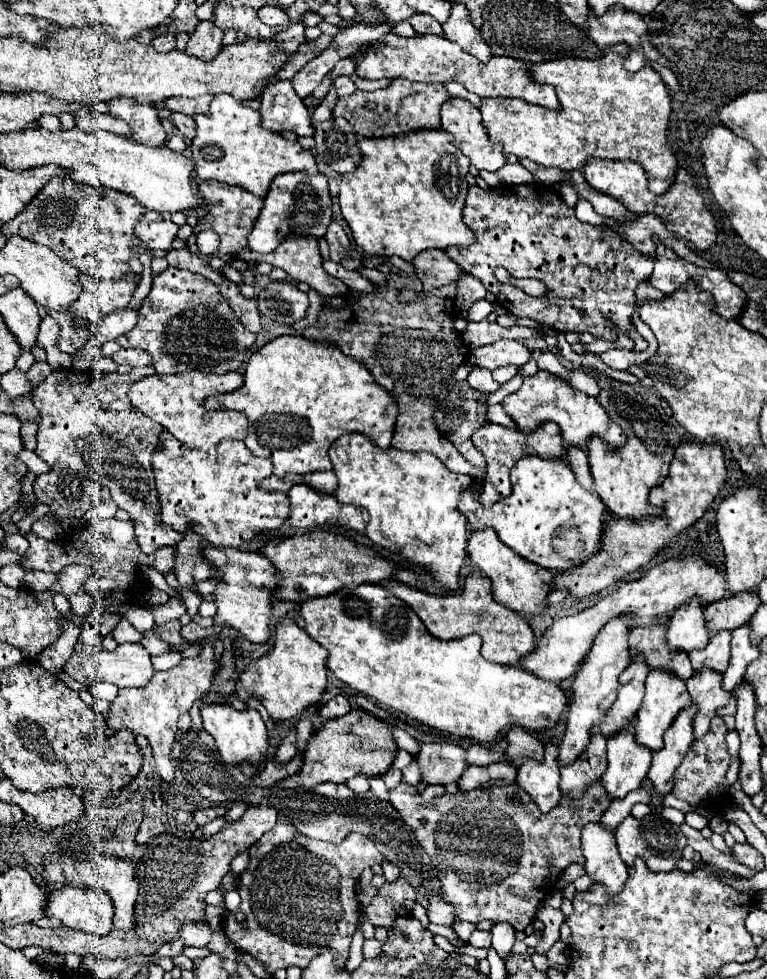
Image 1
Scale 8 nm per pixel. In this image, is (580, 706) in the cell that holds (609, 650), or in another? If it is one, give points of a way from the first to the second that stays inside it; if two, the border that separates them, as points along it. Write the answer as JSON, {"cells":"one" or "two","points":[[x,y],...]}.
{"cells":"one","points":[[592,681]]}

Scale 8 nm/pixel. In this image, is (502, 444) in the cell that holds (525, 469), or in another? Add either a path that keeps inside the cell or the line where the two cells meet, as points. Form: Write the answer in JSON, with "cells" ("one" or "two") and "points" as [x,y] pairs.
{"cells":"two","points":[[487,508],[511,495],[512,483],[510,482],[510,472],[517,464],[517,461],[528,456],[537,456],[546,460],[566,458]]}

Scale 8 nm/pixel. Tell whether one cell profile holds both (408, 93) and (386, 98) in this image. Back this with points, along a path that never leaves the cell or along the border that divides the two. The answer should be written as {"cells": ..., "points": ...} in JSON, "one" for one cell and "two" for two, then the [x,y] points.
{"cells":"one","points":[[397,89]]}

